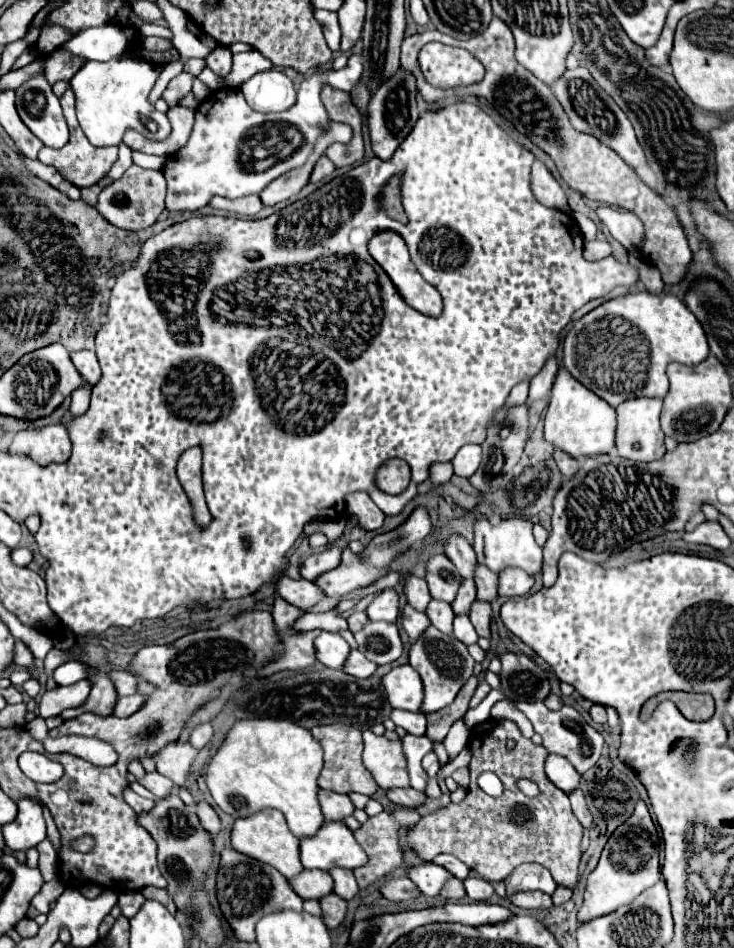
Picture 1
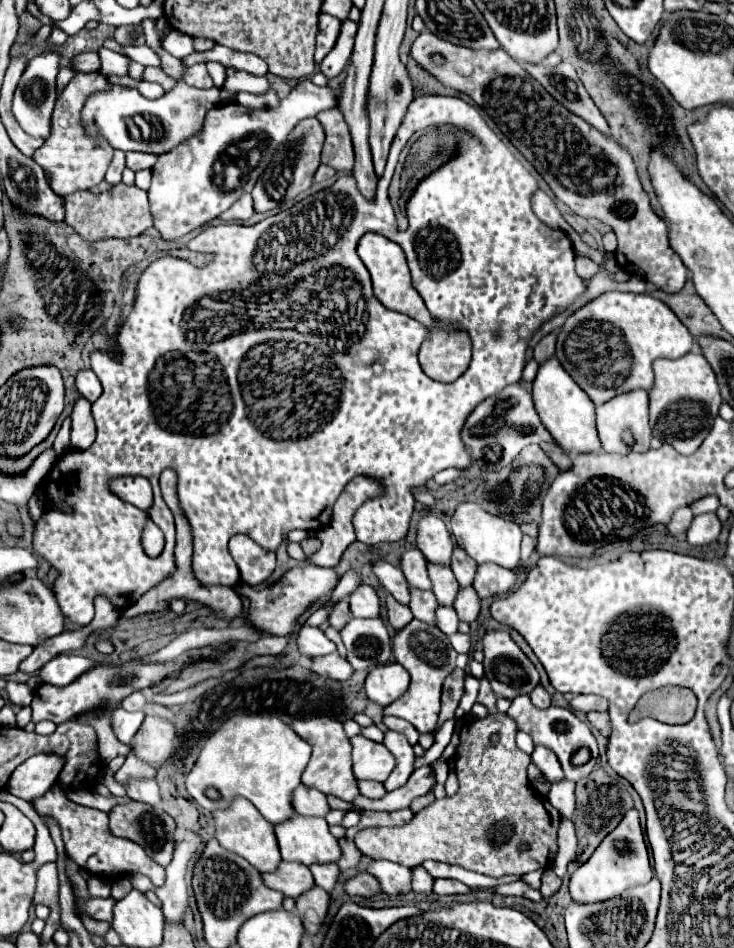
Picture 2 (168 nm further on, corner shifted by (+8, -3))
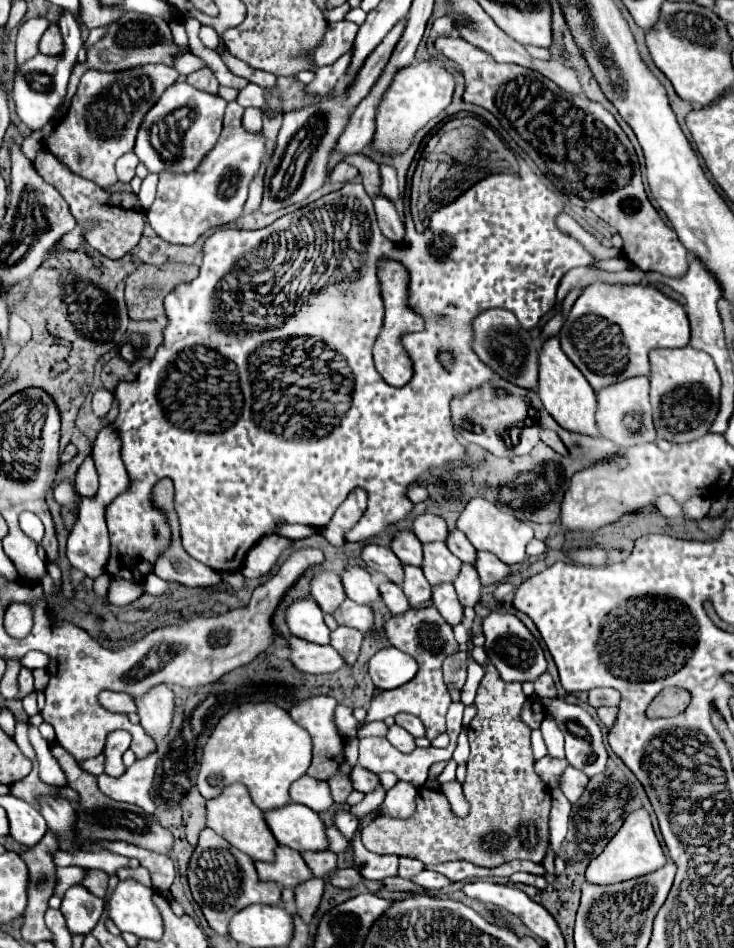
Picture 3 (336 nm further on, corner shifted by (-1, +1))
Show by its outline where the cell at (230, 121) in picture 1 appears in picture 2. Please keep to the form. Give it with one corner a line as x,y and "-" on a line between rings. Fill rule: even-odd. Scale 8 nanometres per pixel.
301,80
287,98
279,102
273,110
249,110
237,102
219,104
207,112
207,120
203,132
187,140
175,148
175,152
167,152
157,158
151,168
151,186
147,190
153,226
159,230
163,240
179,240
181,236
201,228
203,224
215,220
223,214
243,192
251,192
257,178
263,174
271,156
279,148
283,140
287,140
287,132
295,128
295,124
303,118
317,116
321,110
329,110
335,106
335,90
329,86
315,86
311,80
-
229,148
241,152
259,152
253,162
247,162
247,172
241,176
241,184
235,190
225,192
221,186
213,182
213,164
225,154

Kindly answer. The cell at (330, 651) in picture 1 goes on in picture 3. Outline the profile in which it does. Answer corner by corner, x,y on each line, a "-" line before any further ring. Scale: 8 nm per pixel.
314,598
294,602
286,612
286,622
294,636
314,644
330,644
330,628

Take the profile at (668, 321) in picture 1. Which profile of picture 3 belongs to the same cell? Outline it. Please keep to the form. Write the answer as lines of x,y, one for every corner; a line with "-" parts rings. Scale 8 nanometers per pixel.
590,284
574,302
560,334
564,354
586,376
594,392
620,380
650,374
650,350
684,348
690,344
690,324
684,308
654,286

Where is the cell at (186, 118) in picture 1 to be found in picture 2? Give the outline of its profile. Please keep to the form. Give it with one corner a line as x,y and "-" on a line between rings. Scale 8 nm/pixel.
127,152
127,168
131,168
133,172
149,170
149,168
153,166
155,160
157,160
157,156
151,156
151,154
143,154
143,152

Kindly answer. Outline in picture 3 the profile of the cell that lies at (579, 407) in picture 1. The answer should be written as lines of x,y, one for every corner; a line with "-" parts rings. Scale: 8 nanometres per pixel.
550,338
544,342
540,350
540,380
538,380
538,394
544,408
550,416
566,430
584,434
584,436
600,436
598,426
594,422
596,412
596,394
584,374
564,356
558,338

